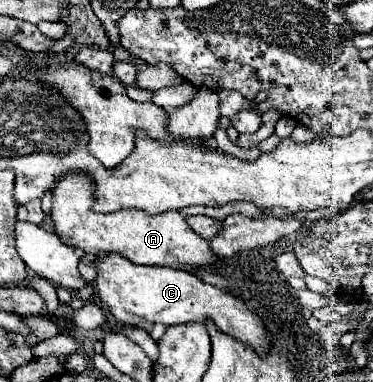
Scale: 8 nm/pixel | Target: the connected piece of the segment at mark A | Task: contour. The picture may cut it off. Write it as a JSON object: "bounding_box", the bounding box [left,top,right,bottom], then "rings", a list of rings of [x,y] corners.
{"bounding_box":[51,173,215,269],"rings":[[[71,173],[59,179],[59,183],[53,189],[53,211],[51,219],[55,223],[57,235],[63,239],[63,243],[71,247],[79,247],[85,253],[121,253],[129,261],[137,265],[173,265],[181,269],[215,269],[215,255],[209,247],[209,241],[199,237],[187,221],[177,213],[177,211],[165,211],[157,215],[147,215],[145,211],[135,211],[135,209],[121,209],[115,213],[95,213],[93,207],[93,183],[85,173]]]}

